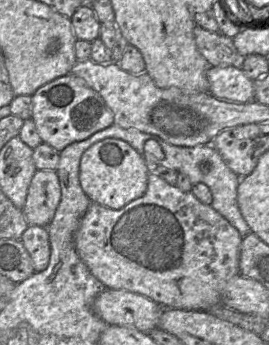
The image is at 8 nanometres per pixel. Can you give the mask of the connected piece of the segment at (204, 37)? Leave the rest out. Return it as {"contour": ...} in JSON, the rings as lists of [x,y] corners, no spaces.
{"contour":[[[200,26],[194,28],[194,39],[198,51],[211,67],[238,66],[241,57],[233,40],[221,33],[209,32]]]}

